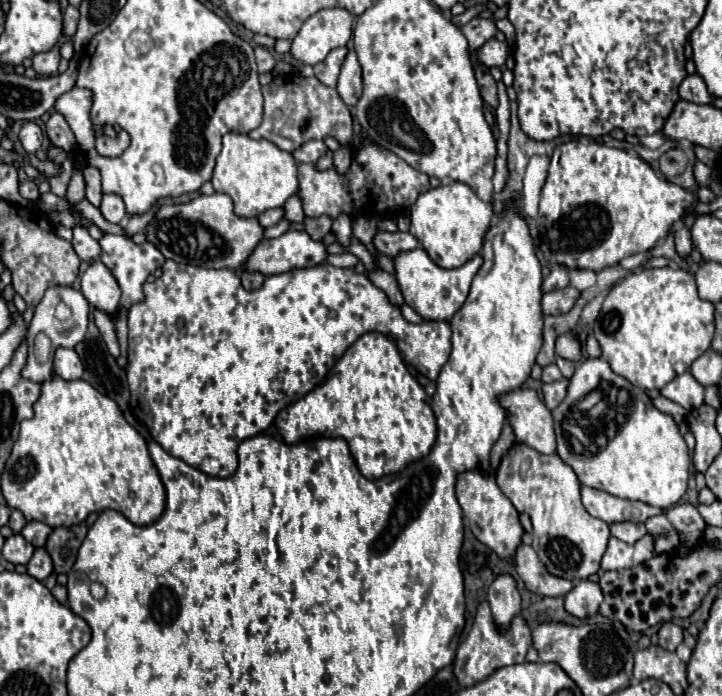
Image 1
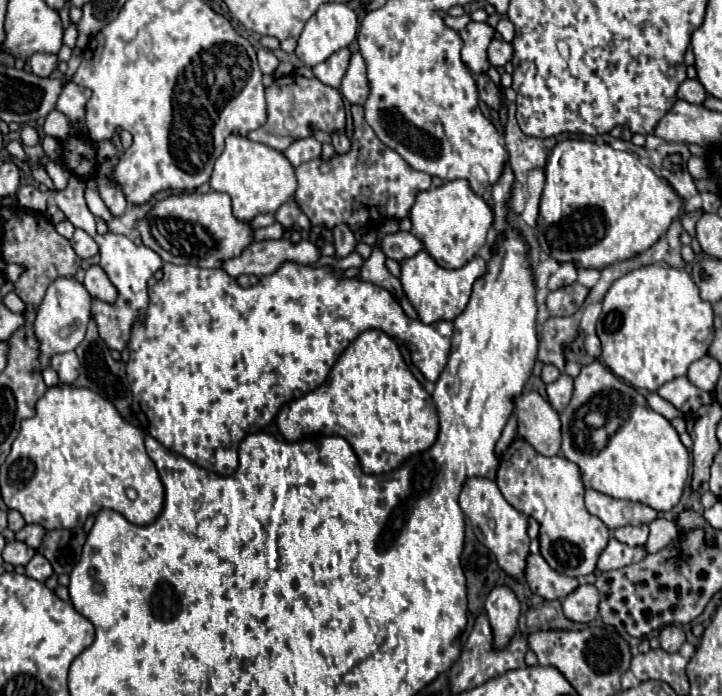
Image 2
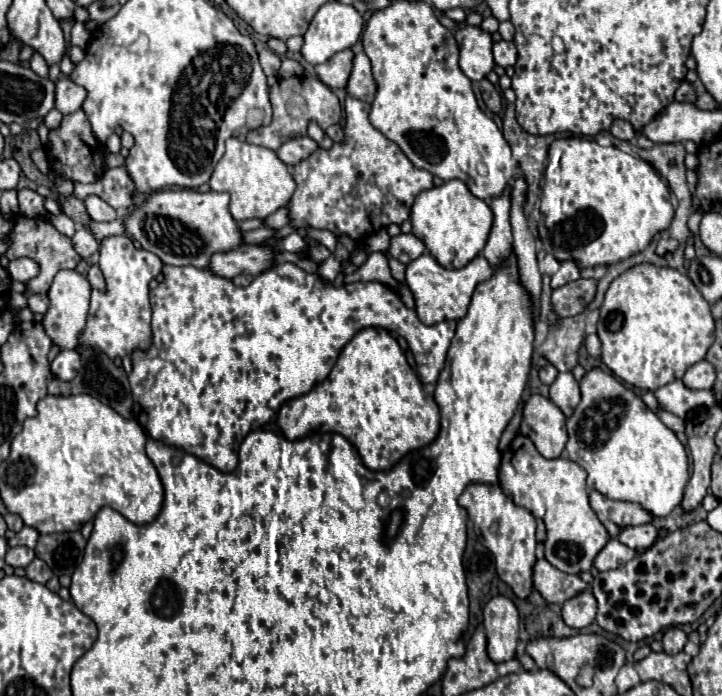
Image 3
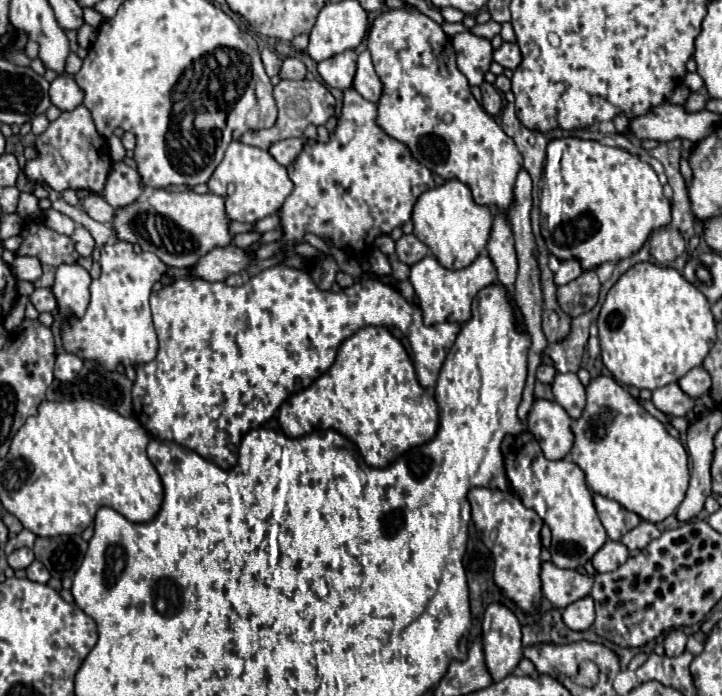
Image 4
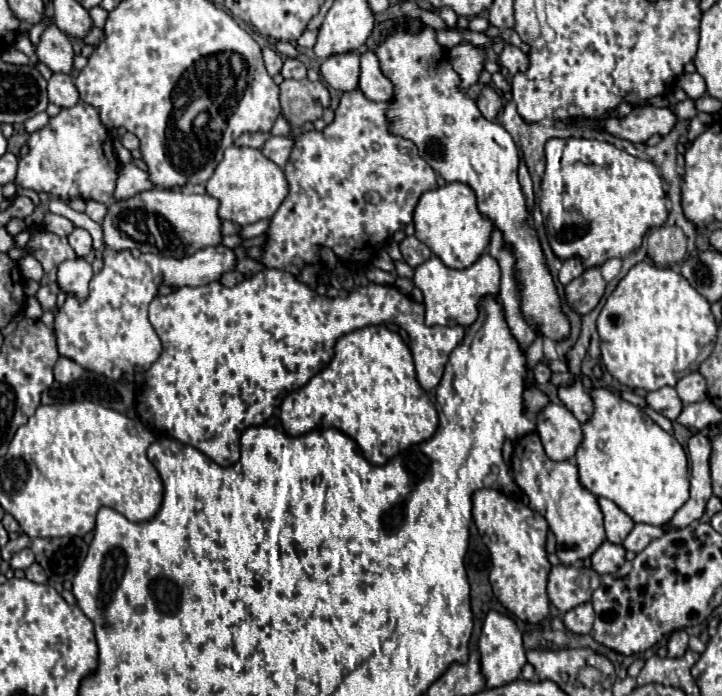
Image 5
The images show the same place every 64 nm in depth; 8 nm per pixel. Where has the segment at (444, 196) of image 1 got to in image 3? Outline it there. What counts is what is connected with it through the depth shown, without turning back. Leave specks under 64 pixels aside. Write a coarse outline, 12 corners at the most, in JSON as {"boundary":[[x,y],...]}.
{"boundary":[[464,180],[420,192],[412,234],[444,268],[486,246],[492,210]]}

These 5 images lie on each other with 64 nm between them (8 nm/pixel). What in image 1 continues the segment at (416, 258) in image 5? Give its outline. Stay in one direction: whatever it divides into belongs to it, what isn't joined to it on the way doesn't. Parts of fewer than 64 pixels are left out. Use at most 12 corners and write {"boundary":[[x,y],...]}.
{"boundary":[[378,232],[372,238],[380,254],[414,250],[418,240],[408,232]]}

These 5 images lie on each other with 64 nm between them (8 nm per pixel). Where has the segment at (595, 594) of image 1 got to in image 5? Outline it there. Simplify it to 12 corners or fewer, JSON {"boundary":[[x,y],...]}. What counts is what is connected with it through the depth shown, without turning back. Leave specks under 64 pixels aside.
{"boundary":[[580,604],[564,614],[564,626],[574,634],[590,634],[592,604]]}

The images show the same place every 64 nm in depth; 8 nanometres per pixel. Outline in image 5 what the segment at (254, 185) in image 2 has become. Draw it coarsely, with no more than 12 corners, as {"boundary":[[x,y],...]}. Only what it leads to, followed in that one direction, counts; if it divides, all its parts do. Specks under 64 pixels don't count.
{"boundary":[[230,146],[206,190],[220,218],[270,220],[288,180],[262,150]]}

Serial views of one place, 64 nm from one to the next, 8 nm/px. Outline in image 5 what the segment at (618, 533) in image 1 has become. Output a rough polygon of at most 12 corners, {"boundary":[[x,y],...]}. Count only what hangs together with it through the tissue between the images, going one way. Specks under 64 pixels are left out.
{"boundary":[[636,524],[622,546],[642,552],[664,530],[652,524]]}

